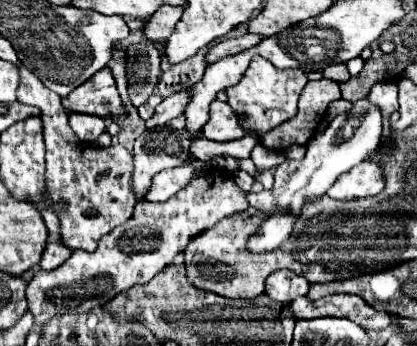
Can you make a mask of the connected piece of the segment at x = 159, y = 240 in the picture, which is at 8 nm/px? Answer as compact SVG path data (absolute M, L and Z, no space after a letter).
M209 169L207 175L199 175L165 203L139 201L131 219L103 235L93 253L73 251L57 271L35 269L35 277L27 285L27 301L29 311L35 315L35 325L43 325L63 313L89 313L133 285L149 283L177 253L185 251L193 237L247 207L245 191L241 191L233 177L223 169Z

